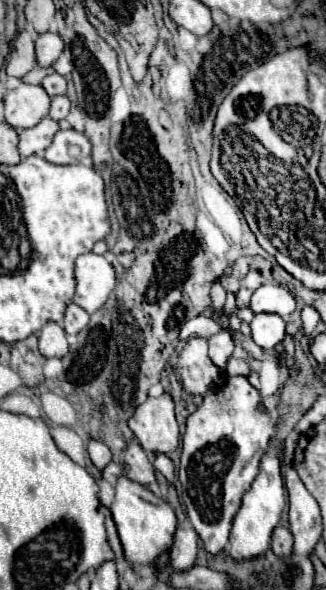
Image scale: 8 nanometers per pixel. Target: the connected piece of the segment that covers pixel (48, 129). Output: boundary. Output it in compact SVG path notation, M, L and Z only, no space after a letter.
M49 116L43 118L35 128L21 130L19 132L19 154L21 156L31 156L31 154L41 156L45 148L53 142L53 136L57 130L59 130L59 124Z

